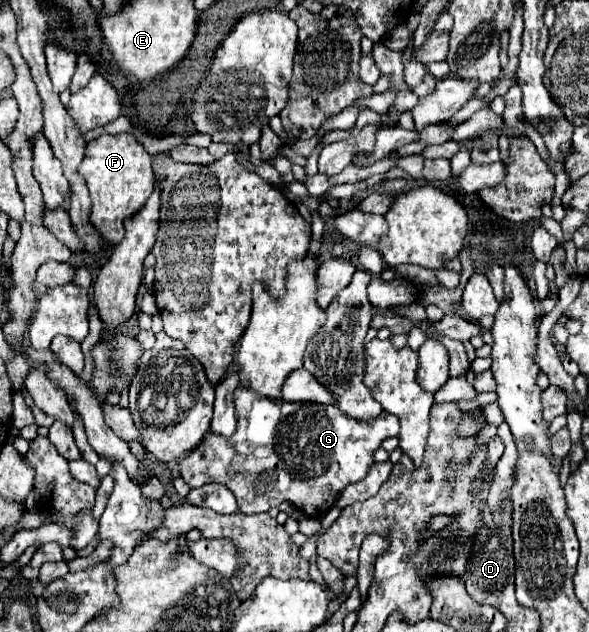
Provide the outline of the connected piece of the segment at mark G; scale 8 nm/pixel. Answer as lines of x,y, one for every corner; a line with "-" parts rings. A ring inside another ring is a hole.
248,384
234,390
234,410
238,420
236,432
228,438
206,434
178,466
190,488
210,482
228,486
242,514
268,512
268,508
288,500
308,516
324,516
348,484
366,478
382,440
396,436
400,430
398,418
386,412
380,412
370,422
348,418
332,404
266,398
256,394
-
308,464
312,464
314,472
308,472
-
268,480
276,480
276,484
270,484
276,490
268,492

